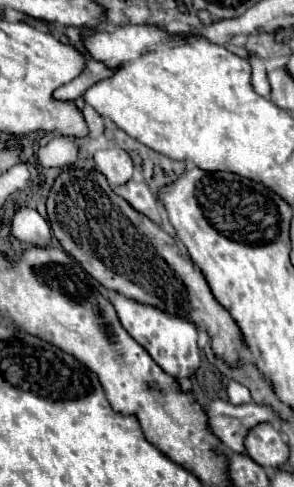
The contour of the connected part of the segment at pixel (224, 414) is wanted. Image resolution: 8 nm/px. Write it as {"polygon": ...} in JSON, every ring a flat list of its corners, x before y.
{"polygon":[[214,399,202,403,202,409,208,415,210,431,220,439,222,445,236,453,244,453,246,433,264,421,272,421,274,411,264,405,248,403,248,405,232,405,222,399]]}

